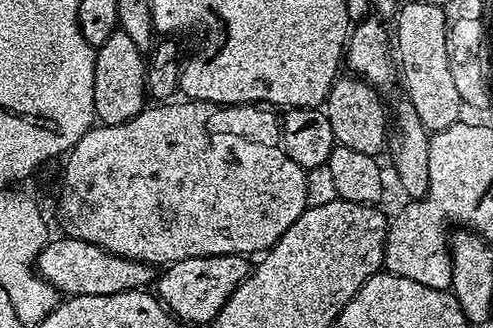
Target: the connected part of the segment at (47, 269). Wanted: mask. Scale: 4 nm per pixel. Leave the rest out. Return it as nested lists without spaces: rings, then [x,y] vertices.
[[[59,236],[46,242],[40,251],[36,268],[42,278],[59,294],[66,297],[76,295],[116,295],[126,289],[146,289],[155,280],[156,273],[142,261],[128,260],[115,253],[104,251],[92,243],[84,243],[75,237]]]

